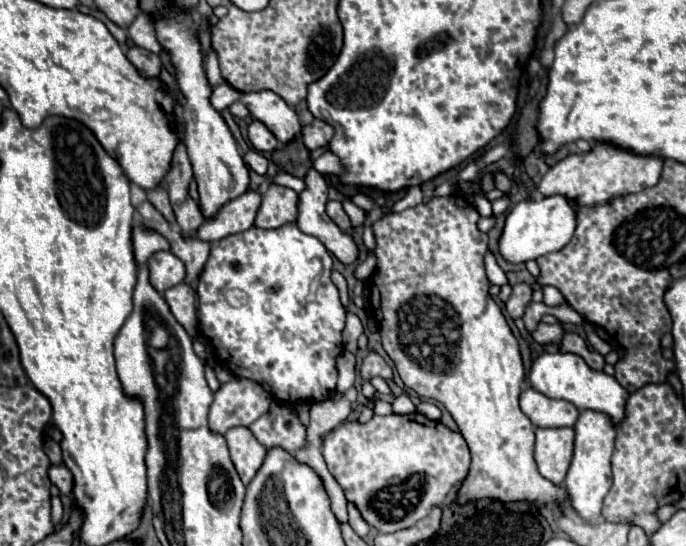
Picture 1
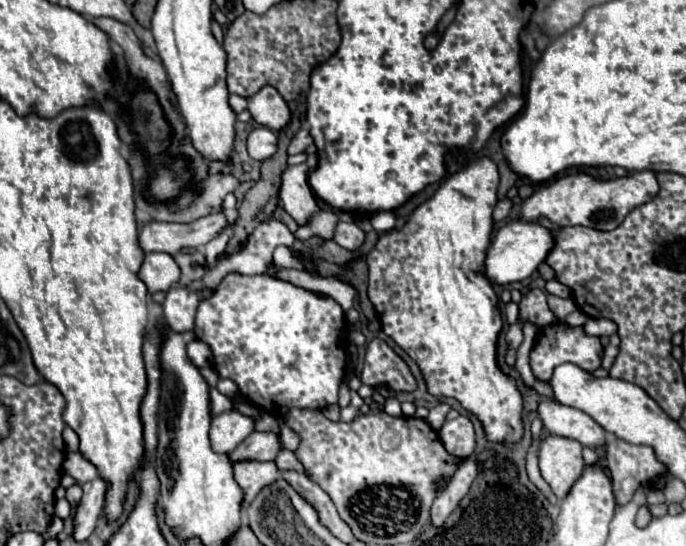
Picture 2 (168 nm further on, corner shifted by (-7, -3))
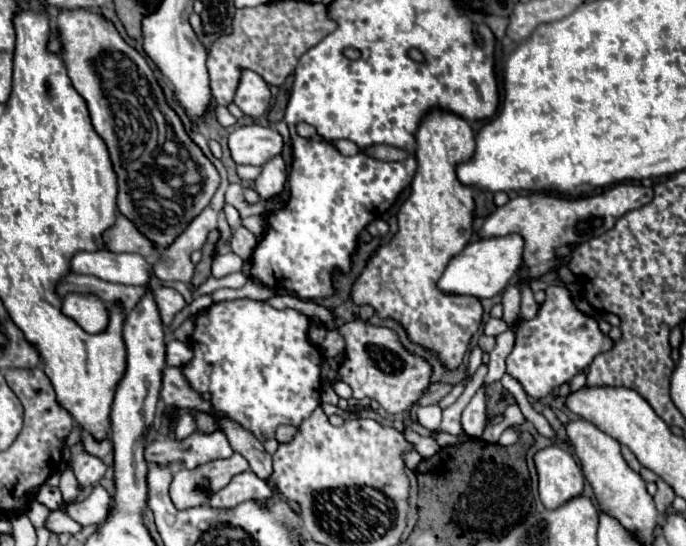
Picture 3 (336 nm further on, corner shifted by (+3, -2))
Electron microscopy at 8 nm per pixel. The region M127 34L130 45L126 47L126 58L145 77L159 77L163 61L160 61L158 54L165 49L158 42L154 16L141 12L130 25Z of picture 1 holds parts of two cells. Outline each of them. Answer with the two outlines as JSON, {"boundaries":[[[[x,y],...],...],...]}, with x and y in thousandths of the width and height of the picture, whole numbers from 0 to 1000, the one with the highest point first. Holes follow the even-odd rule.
{"boundaries":[[[[206,22],[190,46],[185,62],[190,79],[207,86],[207,90],[216,92],[226,101],[241,93],[233,77],[230,77],[224,29],[211,27],[210,22]]],[[[192,79],[184,86],[182,101],[192,115],[192,121],[203,126],[211,141],[232,141],[235,137],[238,112],[233,112],[230,101]]]]}

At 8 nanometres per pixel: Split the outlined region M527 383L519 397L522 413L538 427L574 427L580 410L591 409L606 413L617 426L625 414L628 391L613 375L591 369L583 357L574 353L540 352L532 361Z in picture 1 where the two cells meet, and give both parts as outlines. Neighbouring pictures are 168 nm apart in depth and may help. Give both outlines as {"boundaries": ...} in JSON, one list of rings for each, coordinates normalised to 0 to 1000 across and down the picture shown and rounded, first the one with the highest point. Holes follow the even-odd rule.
{"boundaries":[[[[787,645],[787,650],[776,661],[768,690],[770,705],[781,716],[787,716],[806,731],[831,734],[844,751],[862,749],[883,756],[899,780],[911,758],[911,738],[915,731],[915,716],[901,701],[894,687],[885,687],[880,679],[862,676],[850,654],[837,647]]],[[[767,705],[757,727],[761,756],[784,782],[837,782],[845,751],[831,734],[796,727],[787,716]]]]}

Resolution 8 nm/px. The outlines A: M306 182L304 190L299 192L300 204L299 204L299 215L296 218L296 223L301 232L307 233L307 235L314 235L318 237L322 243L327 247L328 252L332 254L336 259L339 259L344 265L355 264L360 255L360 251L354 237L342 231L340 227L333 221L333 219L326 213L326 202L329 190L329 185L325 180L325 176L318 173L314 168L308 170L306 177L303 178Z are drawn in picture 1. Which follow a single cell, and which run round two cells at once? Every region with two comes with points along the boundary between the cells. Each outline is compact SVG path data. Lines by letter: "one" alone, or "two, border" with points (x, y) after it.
A: one

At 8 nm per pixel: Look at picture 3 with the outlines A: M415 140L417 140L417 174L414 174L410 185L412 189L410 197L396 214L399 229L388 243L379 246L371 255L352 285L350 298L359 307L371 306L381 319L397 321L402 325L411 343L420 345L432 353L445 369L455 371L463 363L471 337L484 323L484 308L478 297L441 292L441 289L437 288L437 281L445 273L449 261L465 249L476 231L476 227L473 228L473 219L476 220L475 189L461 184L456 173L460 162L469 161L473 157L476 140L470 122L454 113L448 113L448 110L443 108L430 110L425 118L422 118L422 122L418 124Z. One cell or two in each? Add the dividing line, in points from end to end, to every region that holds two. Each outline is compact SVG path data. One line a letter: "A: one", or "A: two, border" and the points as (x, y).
A: one

